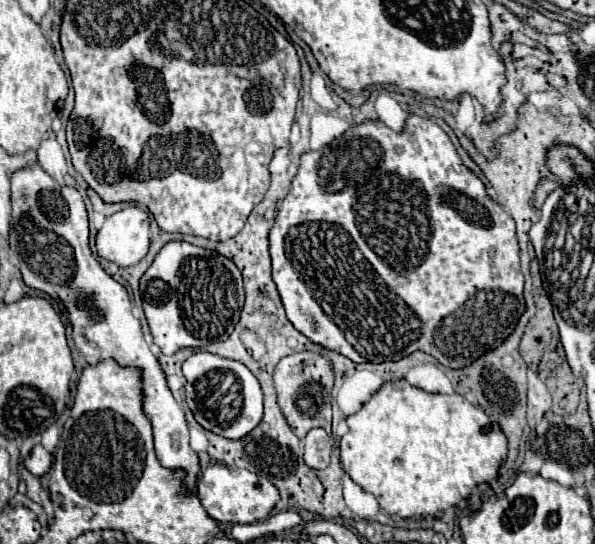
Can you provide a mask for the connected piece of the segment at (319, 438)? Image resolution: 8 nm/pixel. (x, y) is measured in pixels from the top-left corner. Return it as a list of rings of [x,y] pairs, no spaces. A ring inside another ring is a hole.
[[[314,428],[304,438],[304,462],[308,468],[322,470],[330,464],[330,438],[324,430]]]

